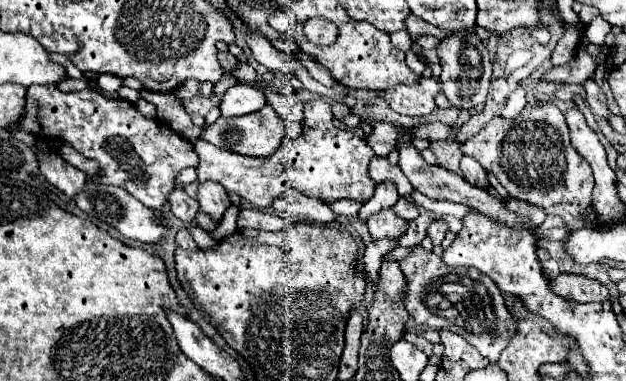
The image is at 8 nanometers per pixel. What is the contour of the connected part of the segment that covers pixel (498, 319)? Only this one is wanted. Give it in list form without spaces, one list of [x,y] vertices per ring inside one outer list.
[[[422,245],[412,247],[410,253],[398,261],[398,265],[406,279],[404,307],[416,323],[428,325],[436,331],[450,329],[466,337],[466,341],[470,341],[470,345],[474,345],[488,361],[498,361],[506,341],[514,337],[516,321],[504,305],[500,289],[488,275],[474,267],[450,269],[436,253],[426,251]]]

